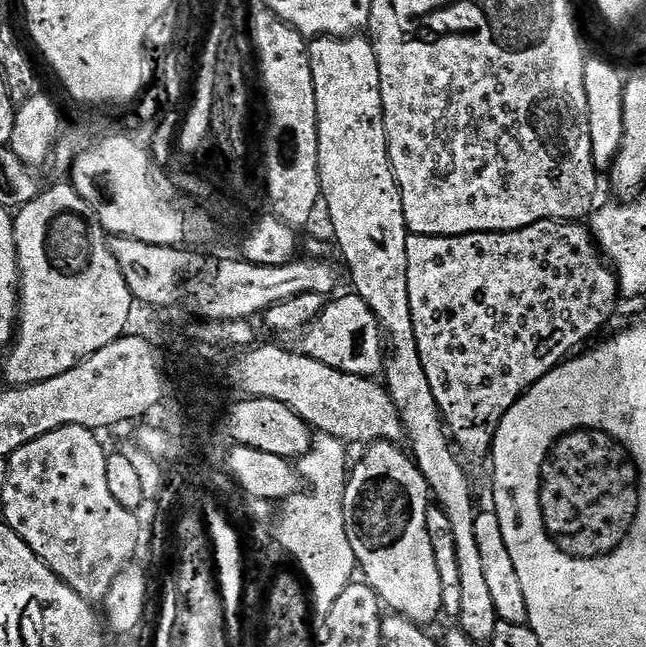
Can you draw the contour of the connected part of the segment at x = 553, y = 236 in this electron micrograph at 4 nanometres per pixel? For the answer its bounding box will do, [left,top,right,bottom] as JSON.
[406,220,621,465]

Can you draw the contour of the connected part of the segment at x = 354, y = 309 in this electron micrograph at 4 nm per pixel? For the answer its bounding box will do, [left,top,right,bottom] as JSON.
[294,294,386,378]

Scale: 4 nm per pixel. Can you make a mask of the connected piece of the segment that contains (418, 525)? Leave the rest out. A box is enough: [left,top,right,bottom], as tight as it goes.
[344,440,444,626]

